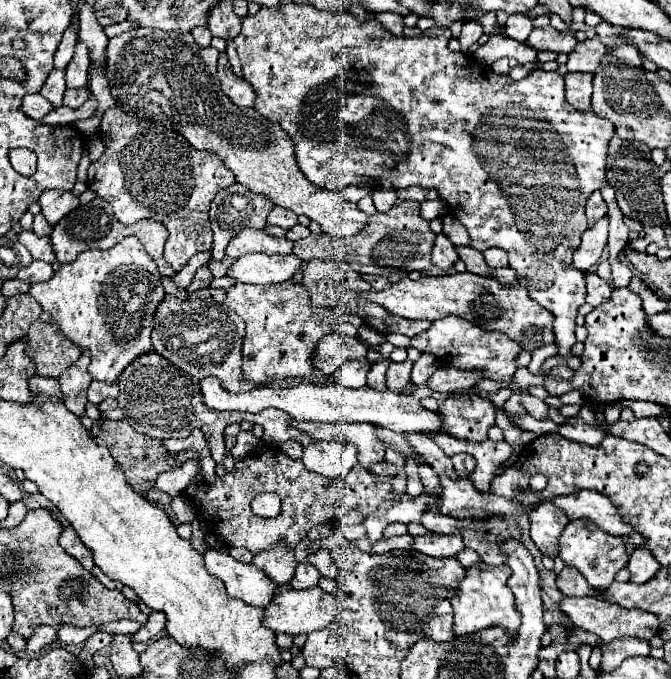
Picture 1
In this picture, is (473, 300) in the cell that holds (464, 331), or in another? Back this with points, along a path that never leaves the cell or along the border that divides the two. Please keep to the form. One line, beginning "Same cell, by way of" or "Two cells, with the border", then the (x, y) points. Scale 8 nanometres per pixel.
Two cells, with the border (432, 321), (449, 316), (458, 316), (463, 318), (463, 320), (476, 324), (483, 330), (507, 334), (511, 340), (519, 342), (522, 350)

